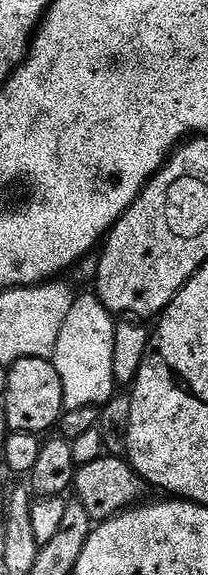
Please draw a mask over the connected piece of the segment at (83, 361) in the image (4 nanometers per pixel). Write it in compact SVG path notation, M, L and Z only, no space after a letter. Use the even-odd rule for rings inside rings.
M89 293L74 299L71 313L63 322L51 357L56 373L63 382L66 411L85 407L102 407L115 394L114 378L114 330L116 323L112 313L102 307L100 300Z

